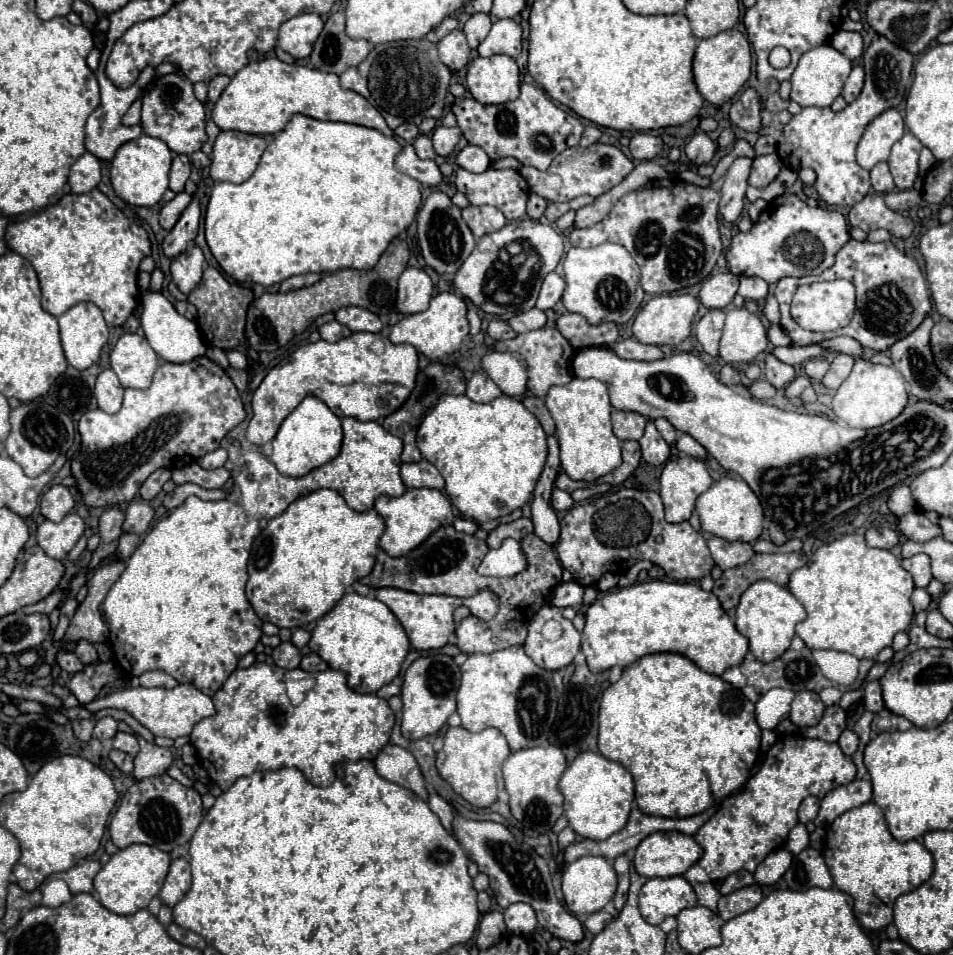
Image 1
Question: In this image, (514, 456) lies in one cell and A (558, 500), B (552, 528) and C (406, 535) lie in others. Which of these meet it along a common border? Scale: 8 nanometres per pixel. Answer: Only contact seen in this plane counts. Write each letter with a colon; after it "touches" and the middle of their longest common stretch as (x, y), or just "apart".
A: apart
B: touches (543, 467)
C: touches (449, 501)

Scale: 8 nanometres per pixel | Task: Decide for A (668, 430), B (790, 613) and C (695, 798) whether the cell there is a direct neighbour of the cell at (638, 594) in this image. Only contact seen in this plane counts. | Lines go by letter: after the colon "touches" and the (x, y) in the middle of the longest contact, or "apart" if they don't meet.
A: apart
B: touches (741, 633)
C: touches (677, 653)

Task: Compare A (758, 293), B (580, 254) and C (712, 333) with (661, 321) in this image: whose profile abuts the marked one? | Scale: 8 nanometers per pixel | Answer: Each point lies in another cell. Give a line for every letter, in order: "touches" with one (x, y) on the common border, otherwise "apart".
A: apart
B: touches (638, 309)
C: touches (693, 326)

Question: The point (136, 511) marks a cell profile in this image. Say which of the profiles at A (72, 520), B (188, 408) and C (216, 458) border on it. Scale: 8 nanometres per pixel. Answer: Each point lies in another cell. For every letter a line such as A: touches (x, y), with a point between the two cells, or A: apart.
A: apart
B: touches (130, 502)
C: apart

